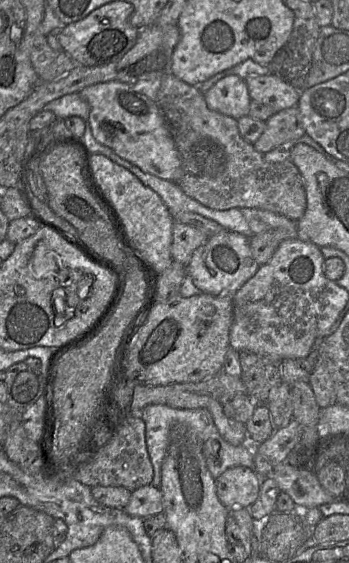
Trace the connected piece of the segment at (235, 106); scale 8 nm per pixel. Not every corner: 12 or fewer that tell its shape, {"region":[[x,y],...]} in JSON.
{"region":[[220,79],[204,93],[211,110],[236,120],[249,115],[245,79]]}

